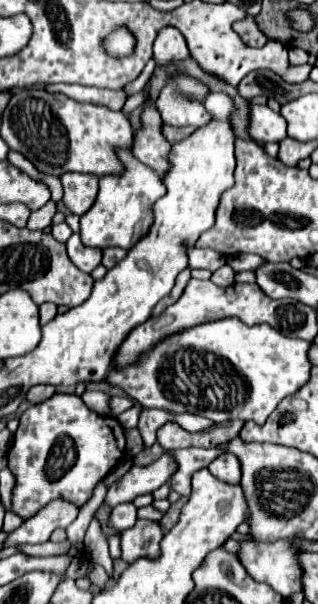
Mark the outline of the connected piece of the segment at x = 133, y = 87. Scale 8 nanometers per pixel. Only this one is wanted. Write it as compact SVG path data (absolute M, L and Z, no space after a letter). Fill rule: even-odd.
M151 59L151 61L147 62L147 67L145 67L145 71L141 72L141 75L135 81L128 83L124 87L124 91L127 96L132 95L133 93L138 93L141 91L144 86L147 84L151 77L151 73L153 73L153 69L155 69L155 61Z

